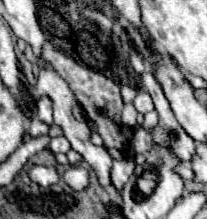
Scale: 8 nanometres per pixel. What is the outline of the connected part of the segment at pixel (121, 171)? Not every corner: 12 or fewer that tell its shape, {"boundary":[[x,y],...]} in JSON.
{"boundary":[[133,159],[114,161],[111,181],[118,191],[134,174]]}

